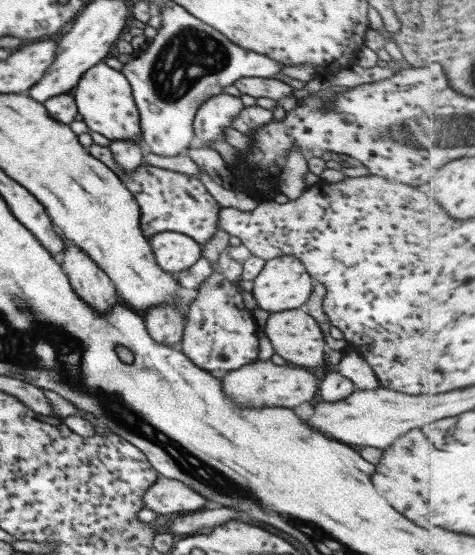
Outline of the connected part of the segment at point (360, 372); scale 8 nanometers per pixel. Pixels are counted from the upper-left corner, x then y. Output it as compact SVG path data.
M354 349L341 359L336 371L352 380L357 389L372 389L380 385L371 365Z

